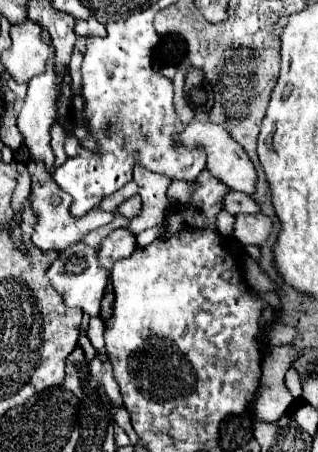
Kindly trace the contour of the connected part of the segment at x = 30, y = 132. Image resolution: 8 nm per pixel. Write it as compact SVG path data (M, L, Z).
M47 61L45 73L41 73L29 81L29 91L27 91L27 97L19 111L19 117L17 117L17 127L23 135L25 147L31 153L31 159L41 159L47 165L47 169L51 169L53 159L55 159L53 149L51 149L51 125L57 121L57 91L59 91L59 81L57 81L55 63Z

